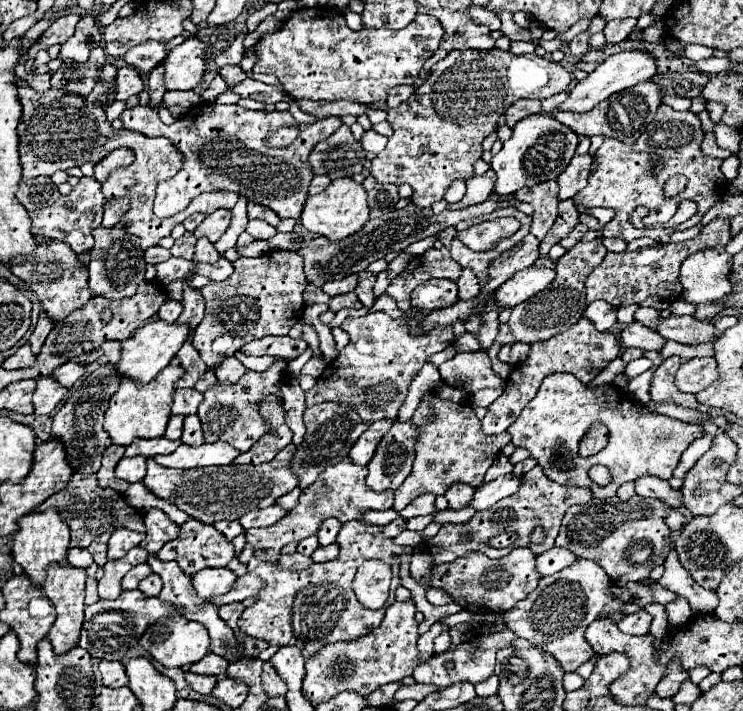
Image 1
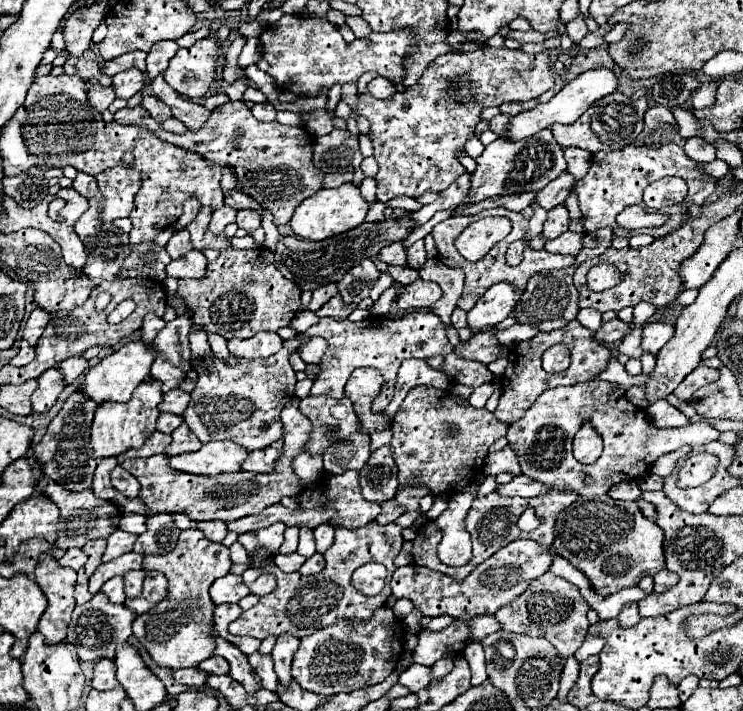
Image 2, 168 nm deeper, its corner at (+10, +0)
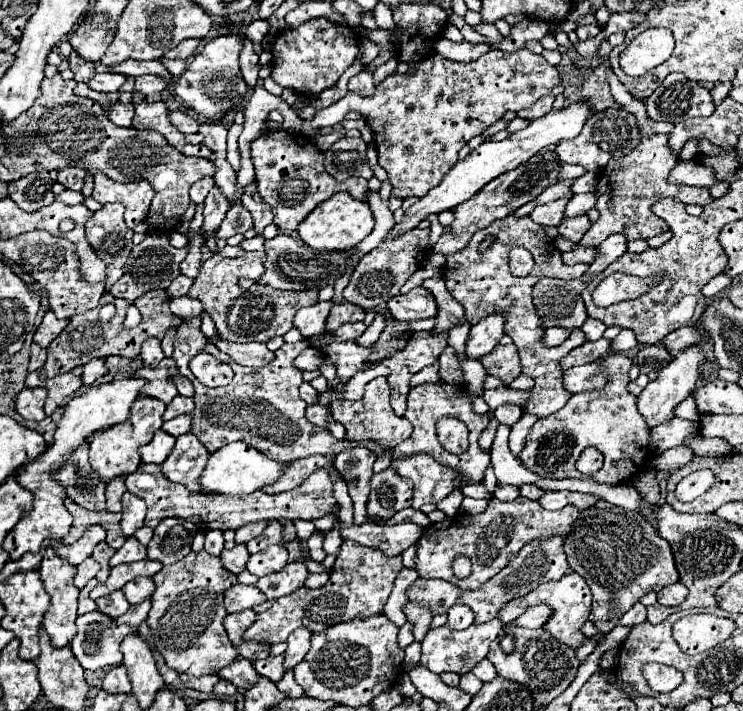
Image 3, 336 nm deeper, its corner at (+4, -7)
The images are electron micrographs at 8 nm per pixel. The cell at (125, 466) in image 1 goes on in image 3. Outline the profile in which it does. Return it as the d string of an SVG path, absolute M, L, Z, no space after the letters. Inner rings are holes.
M126 491L122 495L122 523L120 523L124 535L132 537L132 533L144 525L144 517L146 517L144 499Z

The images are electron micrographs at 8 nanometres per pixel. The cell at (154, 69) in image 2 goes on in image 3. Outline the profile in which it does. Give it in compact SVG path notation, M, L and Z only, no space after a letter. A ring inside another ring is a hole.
M186 39L186 41L182 41L178 47L174 47L168 55L164 55L166 59L188 59L194 51L196 51L196 47L200 45L200 41L198 39Z

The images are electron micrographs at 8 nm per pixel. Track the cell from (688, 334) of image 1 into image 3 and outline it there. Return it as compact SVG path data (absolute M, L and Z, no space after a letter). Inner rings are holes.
M600 337L598 341L586 341L584 345L576 347L566 357L562 357L562 361L560 361L562 371L566 371L566 369L570 369L574 365L584 365L584 363L592 363L594 359L608 357L612 353L610 345L612 345L612 341L606 339L606 337Z

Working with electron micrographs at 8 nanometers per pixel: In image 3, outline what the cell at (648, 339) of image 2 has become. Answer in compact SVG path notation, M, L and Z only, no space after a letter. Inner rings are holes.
M680 327L678 331L672 331L670 335L664 337L662 345L670 351L670 353L678 353L694 343L700 343L702 339L706 339L708 335L696 327Z

